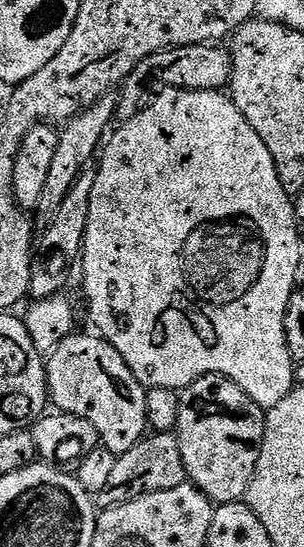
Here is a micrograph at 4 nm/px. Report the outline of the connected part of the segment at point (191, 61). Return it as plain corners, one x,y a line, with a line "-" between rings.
201,43
187,47
169,47
166,51
149,55
140,65
136,65
134,72
121,84
120,92
122,91
122,99
128,106
137,108
143,102
142,94
149,83
163,83
163,88
180,91
222,91
229,88
233,74
234,63
225,46

